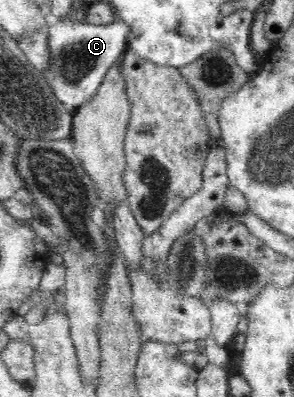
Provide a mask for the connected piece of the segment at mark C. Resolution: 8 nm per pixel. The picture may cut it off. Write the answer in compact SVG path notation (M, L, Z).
M67 17L61 21L52 20L47 31L49 67L44 77L65 107L78 109L87 103L89 97L94 97L106 73L121 61L124 51L128 49L130 27L119 19L105 25L91 25Z

